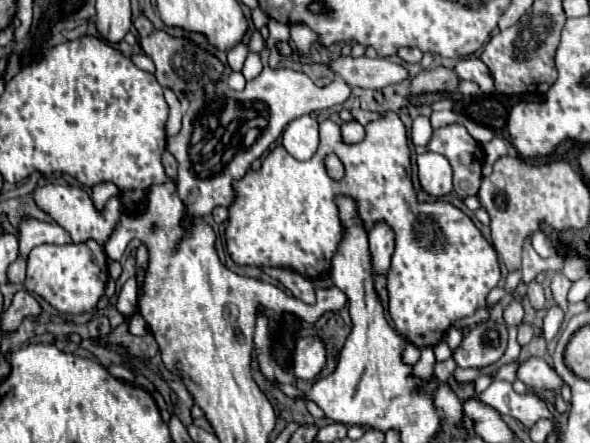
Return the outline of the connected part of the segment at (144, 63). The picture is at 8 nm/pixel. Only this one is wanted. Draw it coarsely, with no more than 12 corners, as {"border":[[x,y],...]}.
{"border":[[142,52],[132,54],[132,62],[140,70],[154,72],[154,64]]}

